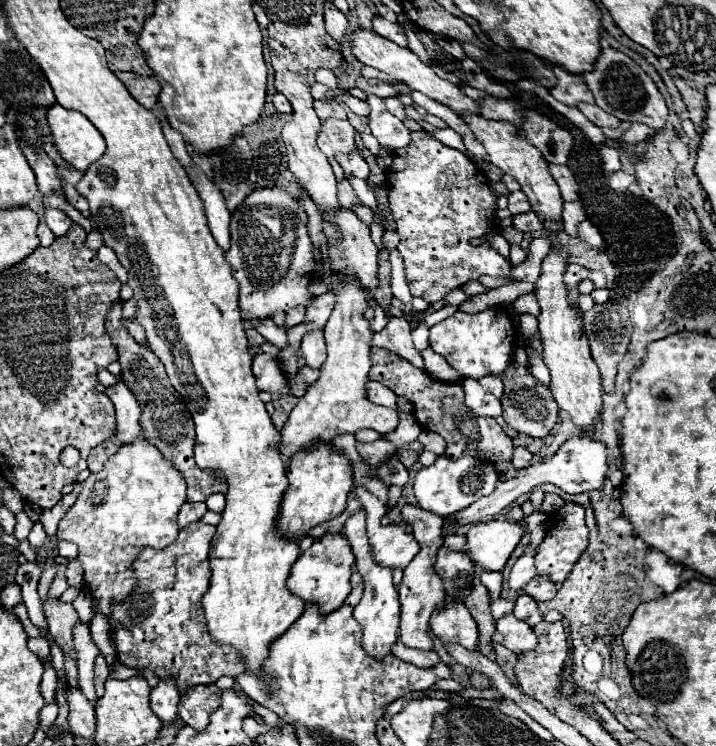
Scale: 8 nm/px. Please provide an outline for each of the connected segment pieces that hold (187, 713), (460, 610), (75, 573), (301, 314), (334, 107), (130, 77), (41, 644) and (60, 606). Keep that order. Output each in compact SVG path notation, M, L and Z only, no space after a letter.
M214 684L194 686L180 698L178 714L188 726L204 730L204 726L208 724L208 716L218 706L220 706L220 690Z
M450 600L430 616L430 628L442 642L456 642L468 650L478 646L478 628L460 600Z
M72 560L72 562L68 562L68 566L66 566L66 580L68 580L68 584L70 586L82 586L82 564L78 562L78 560Z
M303 306L290 308L287 312L285 311L285 314L287 314L288 318L285 320L285 325L286 328L288 329L304 321L306 309Z
M314 100L314 110L320 120L324 118L346 118L346 110L336 100Z
M116 72L118 80L128 88L134 100L138 100L144 108L154 110L160 94L160 84L156 78L140 76L140 74L128 74L128 72Z
M42 636L30 638L30 640L28 640L28 648L30 648L38 658L44 658L44 656L50 654L50 646L48 646L46 638L42 638Z
M46 598L42 604L42 610L48 620L50 634L54 636L56 644L68 652L74 658L74 646L72 646L72 628L78 622L78 614L72 604L64 604L58 598Z

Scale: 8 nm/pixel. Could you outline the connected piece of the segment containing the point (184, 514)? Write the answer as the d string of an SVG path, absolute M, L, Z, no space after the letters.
M186 502L182 508L180 508L180 514L178 514L178 526L180 528L186 528L188 524L192 522L198 522L204 514L206 514L206 504L204 502L198 502L198 504L192 504L192 502Z

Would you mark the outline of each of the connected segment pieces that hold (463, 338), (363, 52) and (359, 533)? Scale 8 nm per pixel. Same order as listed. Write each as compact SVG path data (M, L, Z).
M502 306L478 312L478 314L466 314L462 310L458 310L454 316L434 324L430 328L430 348L444 356L446 362L458 370L464 378L482 378L488 374L500 376L504 374L504 370L508 368L508 364L512 362L512 352L516 346L516 338L518 338L518 328L514 326L512 318L508 316L508 312Z
M356 28L354 34L352 34L352 40L350 40L350 48L352 48L354 58L360 60L362 64L372 66L372 68L378 68L378 70L382 70L386 74L396 76L398 80L402 80L404 84L408 84L412 90L418 90L418 92L422 92L422 94L426 94L426 96L430 96L430 98L434 98L434 100L438 100L442 104L448 104L454 112L472 112L474 114L474 112L480 110L480 104L478 102L474 102L468 96L464 96L460 92L460 88L454 86L452 82L438 78L436 72L432 68L428 68L426 64L422 64L416 54L412 54L408 48L400 48L398 44L382 38L374 30Z
M360 508L356 514L352 514L346 520L344 532L352 544L352 550L356 556L356 568L364 580L364 594L362 594L362 600L354 606L354 618L362 626L362 632L364 632L362 644L364 644L366 652L370 656L374 656L376 660L380 660L386 654L390 654L390 648L398 638L400 602L398 602L396 586L392 584L392 570L384 568L384 566L376 566L376 562L372 560L372 548L370 548L368 534L366 534L366 512L364 512L364 508Z

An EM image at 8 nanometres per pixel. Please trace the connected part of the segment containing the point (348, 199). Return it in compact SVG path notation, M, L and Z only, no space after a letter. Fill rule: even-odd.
M340 180L340 182L338 182L338 202L340 202L344 208L352 208L352 204L358 202L358 196L356 196L356 192L352 190L352 186L348 184L348 180Z

